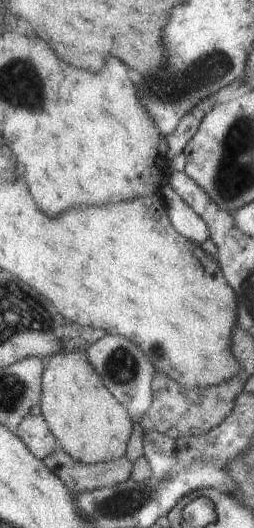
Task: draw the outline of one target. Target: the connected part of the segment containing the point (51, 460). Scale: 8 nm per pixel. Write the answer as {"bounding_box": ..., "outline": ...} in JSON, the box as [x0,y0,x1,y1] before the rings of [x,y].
{"bounding_box":[42,446,132,494],"outline":[[[56,446],[42,460],[44,466],[74,494],[124,482],[132,468],[132,462],[124,455],[112,462],[82,464],[70,458],[60,446]]]}

